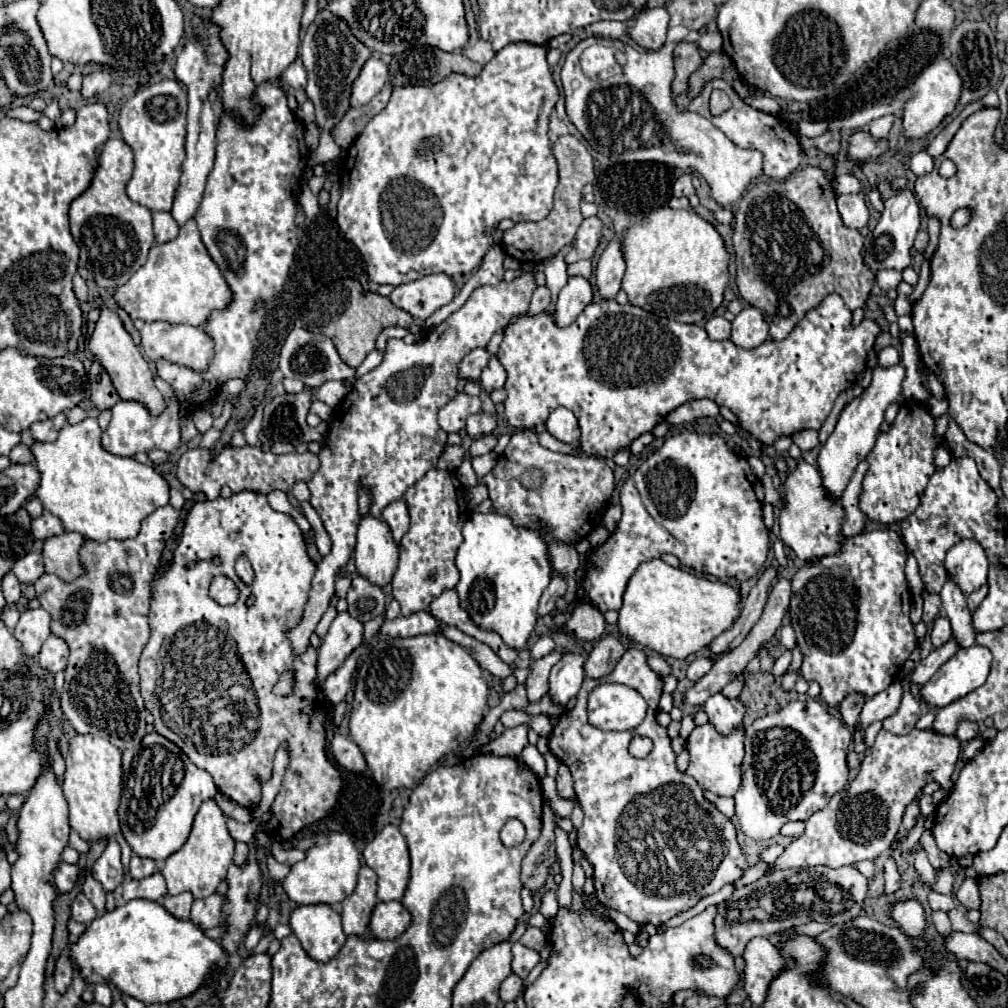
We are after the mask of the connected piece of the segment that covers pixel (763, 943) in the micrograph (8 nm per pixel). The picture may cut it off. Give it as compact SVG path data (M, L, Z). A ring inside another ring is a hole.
M752 938L742 954L744 990L754 1006L762 1006L768 984L784 970L784 958L768 938Z

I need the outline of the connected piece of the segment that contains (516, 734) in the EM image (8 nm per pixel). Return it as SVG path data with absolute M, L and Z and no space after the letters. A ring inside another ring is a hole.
M522 724L522 726L516 726L516 728L508 728L508 730L504 730L502 736L498 736L498 738L490 740L488 744L484 744L480 748L480 752L482 754L500 754L500 756L518 758L522 748L528 744L526 732L528 732L528 724Z

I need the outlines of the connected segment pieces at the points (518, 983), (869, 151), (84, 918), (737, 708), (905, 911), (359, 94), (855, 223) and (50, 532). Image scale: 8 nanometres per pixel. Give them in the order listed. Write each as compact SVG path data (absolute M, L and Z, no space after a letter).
M510 974L502 984L500 984L500 1000L502 1002L510 1002L510 1000L516 1000L524 990L524 982L522 978L518 978L516 974Z
M864 130L860 132L854 132L850 138L848 138L848 154L850 158L854 160L864 160L864 158L878 158L886 148L886 140L872 140L872 136Z
M82 892L72 902L72 918L82 924L90 924L96 918L96 910L94 910L92 902Z
M714 694L712 698L708 698L704 704L704 712L708 714L710 724L720 736L732 734L732 730L736 730L744 718L744 706L740 704L740 700L730 700L722 694Z
M916 900L900 902L890 908L892 918L898 922L898 926L910 936L910 938L922 938L924 928L926 928L926 918L924 910Z
M370 58L362 66L356 82L352 84L350 106L356 108L356 106L368 104L370 98L376 96L386 82L388 82L388 68L386 68L386 64L382 60L378 60L378 58Z
M864 190L854 196L838 196L838 212L844 222L844 226L852 230L860 230L868 224L868 206L864 202Z
M44 510L38 518L32 518L32 534L38 540L46 540L46 538L62 534L62 532L64 532L62 522L48 510Z

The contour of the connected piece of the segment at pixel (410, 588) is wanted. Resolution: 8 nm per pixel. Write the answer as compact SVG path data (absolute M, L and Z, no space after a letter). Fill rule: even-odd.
M428 470L424 478L412 484L404 500L410 512L410 530L400 542L400 564L392 578L392 594L402 606L402 616L426 610L444 590L454 588L460 574L454 566L456 550L462 538L462 526L470 518L464 500L464 486L450 470Z

